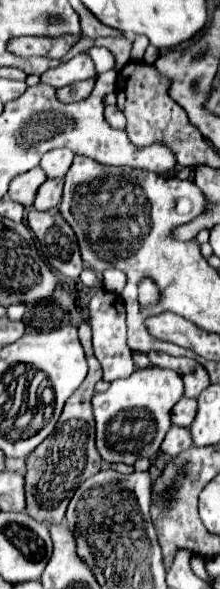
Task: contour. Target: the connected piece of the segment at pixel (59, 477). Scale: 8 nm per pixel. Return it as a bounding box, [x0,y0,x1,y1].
[24,319,102,523]

